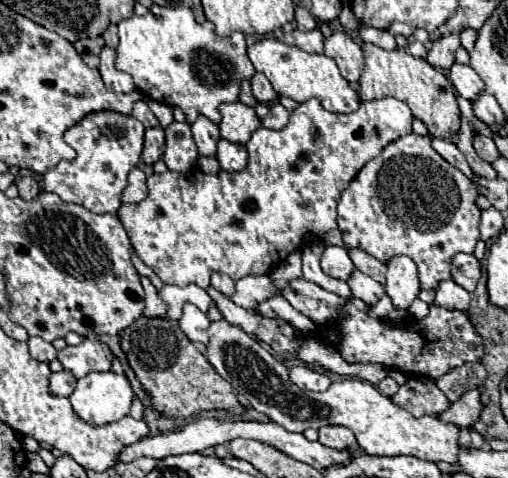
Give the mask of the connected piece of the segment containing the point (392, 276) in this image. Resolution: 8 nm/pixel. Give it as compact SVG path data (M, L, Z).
M396 256L394 260L390 260L384 288L396 310L408 310L408 306L420 292L418 270L408 256Z

